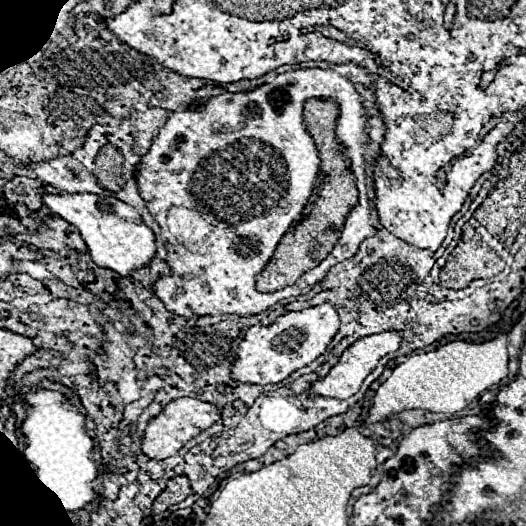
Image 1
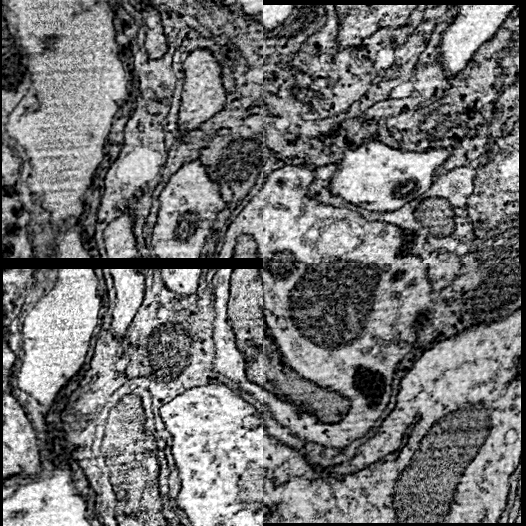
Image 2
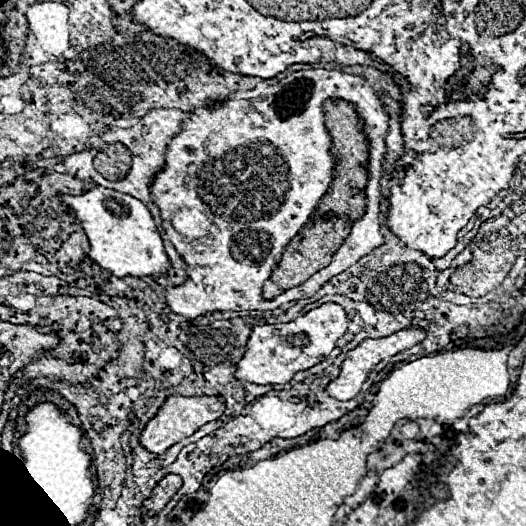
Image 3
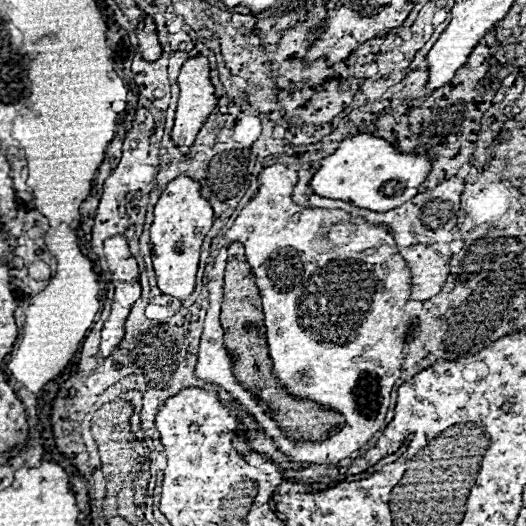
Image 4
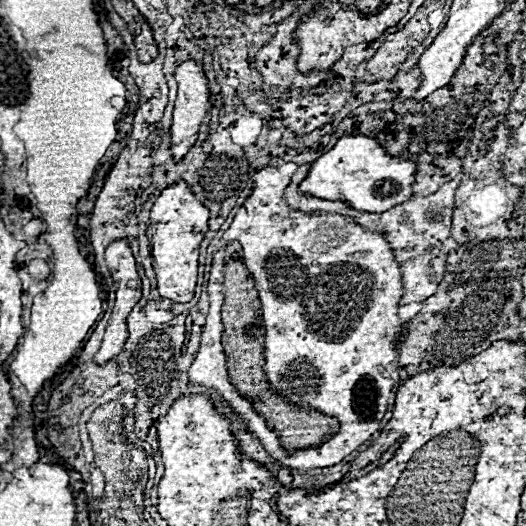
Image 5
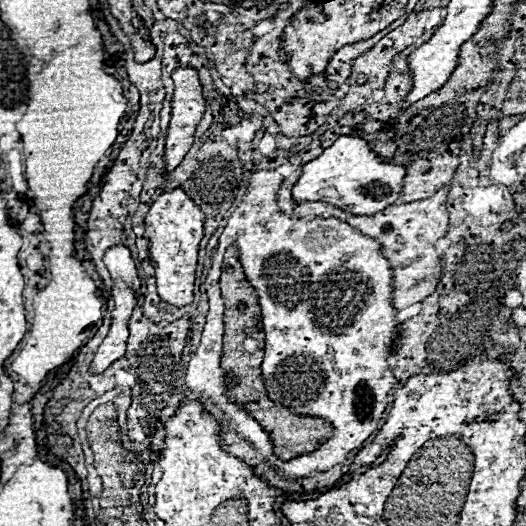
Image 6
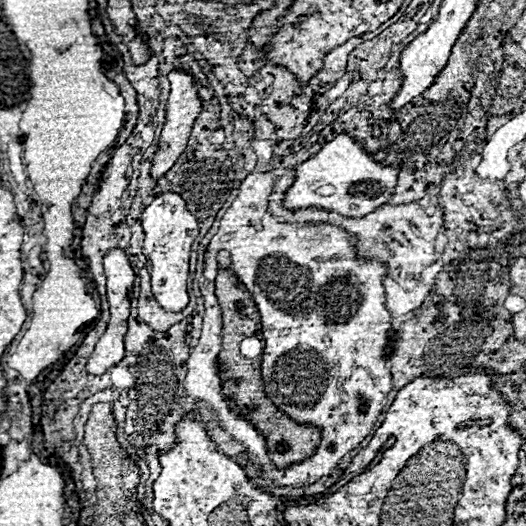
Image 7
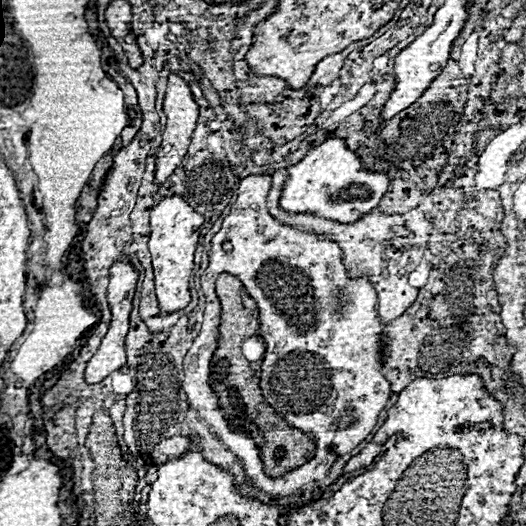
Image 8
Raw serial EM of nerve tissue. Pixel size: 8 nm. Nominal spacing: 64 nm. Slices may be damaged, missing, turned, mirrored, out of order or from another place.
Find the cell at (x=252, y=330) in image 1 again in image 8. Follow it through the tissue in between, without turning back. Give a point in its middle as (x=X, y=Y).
(x=175, y=228)

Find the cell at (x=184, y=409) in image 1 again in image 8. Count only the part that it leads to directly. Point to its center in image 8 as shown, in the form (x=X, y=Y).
(x=181, y=108)

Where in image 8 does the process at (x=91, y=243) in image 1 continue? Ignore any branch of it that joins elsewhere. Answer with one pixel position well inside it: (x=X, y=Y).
(x=330, y=182)

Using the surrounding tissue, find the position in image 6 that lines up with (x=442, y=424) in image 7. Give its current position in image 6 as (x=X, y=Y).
(x=444, y=424)

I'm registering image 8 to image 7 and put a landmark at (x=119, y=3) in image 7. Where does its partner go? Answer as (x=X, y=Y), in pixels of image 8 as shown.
(x=119, y=2)

